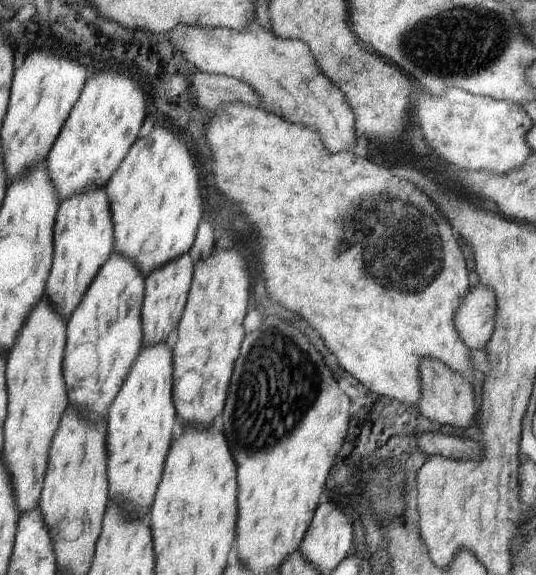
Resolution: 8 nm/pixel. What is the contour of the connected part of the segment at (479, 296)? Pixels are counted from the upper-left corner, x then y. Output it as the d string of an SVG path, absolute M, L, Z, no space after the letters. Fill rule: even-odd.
M489 286L469 287L453 314L453 325L469 350L482 350L493 331L495 296Z

